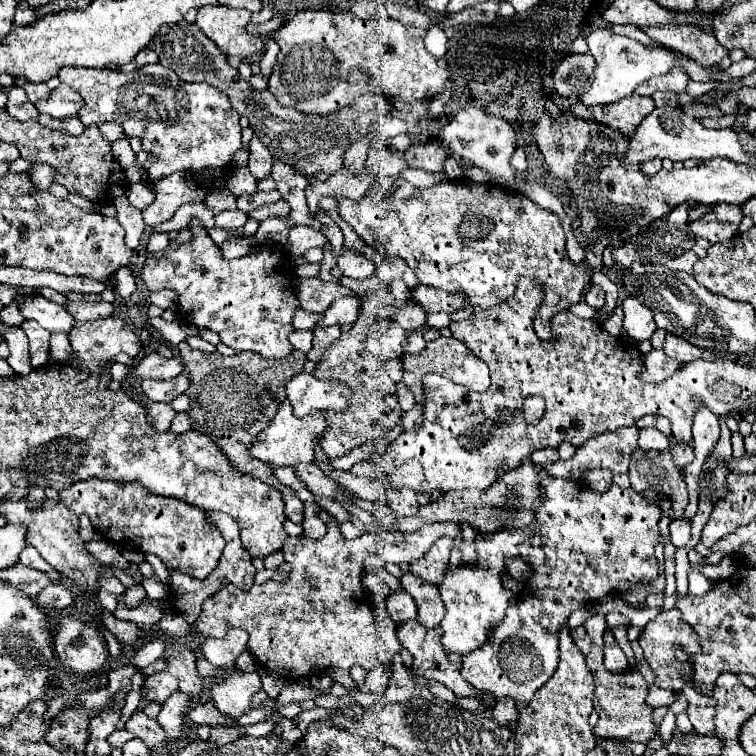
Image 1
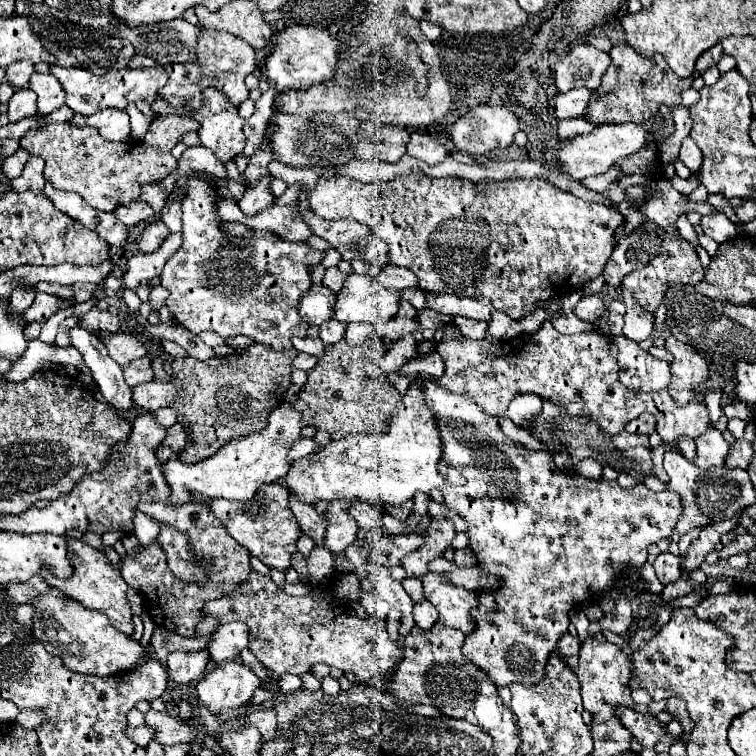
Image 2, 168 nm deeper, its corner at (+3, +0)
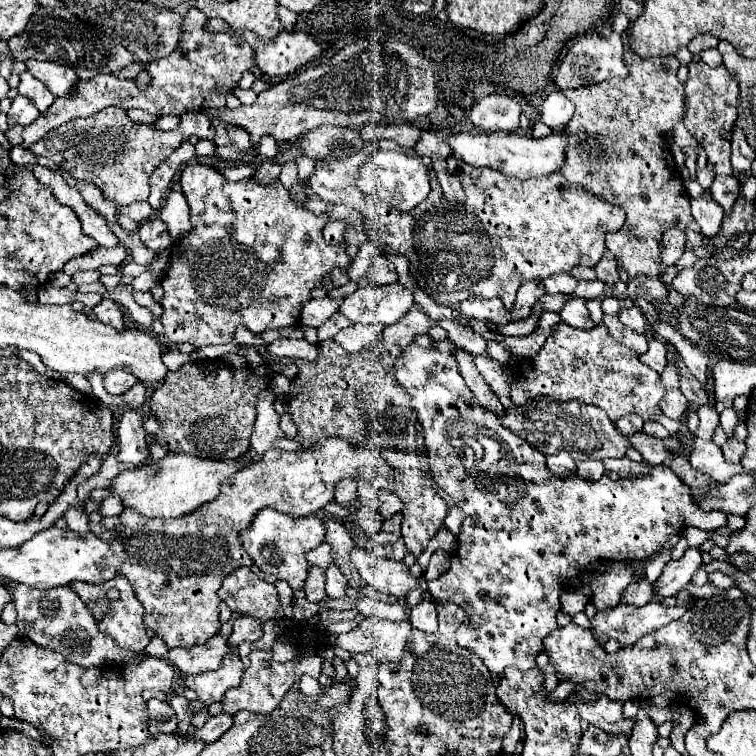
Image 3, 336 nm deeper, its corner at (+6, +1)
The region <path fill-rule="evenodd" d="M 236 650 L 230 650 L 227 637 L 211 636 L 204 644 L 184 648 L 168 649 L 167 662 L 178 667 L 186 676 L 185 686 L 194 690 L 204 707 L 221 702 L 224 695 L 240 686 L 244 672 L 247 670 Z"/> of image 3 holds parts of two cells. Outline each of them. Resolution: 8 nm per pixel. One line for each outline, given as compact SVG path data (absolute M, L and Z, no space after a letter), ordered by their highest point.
M214 635L204 644L168 649L167 662L188 677L220 668L229 650L227 637Z
M229 650L220 668L185 678L185 686L194 690L204 707L221 702L230 690L239 688L247 669L238 656L236 650Z

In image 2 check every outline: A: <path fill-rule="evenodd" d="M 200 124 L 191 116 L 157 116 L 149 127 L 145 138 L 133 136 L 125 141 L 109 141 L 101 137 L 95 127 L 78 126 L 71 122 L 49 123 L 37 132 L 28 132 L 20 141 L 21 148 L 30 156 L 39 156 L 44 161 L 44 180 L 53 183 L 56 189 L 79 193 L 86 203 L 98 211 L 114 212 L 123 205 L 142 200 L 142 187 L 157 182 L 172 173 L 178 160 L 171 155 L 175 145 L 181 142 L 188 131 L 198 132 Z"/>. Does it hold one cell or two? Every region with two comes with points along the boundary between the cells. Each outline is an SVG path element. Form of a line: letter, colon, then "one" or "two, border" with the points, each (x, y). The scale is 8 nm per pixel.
A: one

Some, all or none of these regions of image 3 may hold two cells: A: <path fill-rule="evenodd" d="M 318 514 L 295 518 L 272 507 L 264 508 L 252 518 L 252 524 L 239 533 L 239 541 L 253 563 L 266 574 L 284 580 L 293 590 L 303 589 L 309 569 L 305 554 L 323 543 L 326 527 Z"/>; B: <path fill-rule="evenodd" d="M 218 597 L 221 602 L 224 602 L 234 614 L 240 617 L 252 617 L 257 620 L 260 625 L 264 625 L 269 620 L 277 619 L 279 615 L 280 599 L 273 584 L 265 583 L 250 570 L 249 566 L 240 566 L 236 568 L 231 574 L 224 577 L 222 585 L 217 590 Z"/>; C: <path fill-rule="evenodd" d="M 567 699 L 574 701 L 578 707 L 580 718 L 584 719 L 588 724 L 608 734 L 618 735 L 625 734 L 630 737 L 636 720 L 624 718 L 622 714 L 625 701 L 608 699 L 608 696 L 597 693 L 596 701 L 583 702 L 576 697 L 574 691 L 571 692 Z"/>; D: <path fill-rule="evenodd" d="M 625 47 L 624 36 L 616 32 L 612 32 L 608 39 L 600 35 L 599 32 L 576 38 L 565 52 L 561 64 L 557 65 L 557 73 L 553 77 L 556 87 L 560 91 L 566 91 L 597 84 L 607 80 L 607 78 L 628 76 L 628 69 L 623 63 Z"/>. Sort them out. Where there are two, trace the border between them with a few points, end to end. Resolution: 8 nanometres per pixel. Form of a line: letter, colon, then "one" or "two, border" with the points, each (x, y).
A: one
B: one
C: one
D: one

